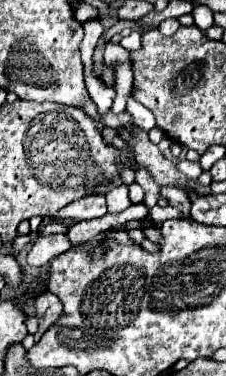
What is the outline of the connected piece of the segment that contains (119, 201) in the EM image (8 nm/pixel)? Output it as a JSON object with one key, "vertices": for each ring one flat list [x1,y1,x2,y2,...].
{"vertices":[[125,186,113,188,105,198,107,198,107,210,111,213,117,212,118,208,127,208,127,202,131,202]]}

